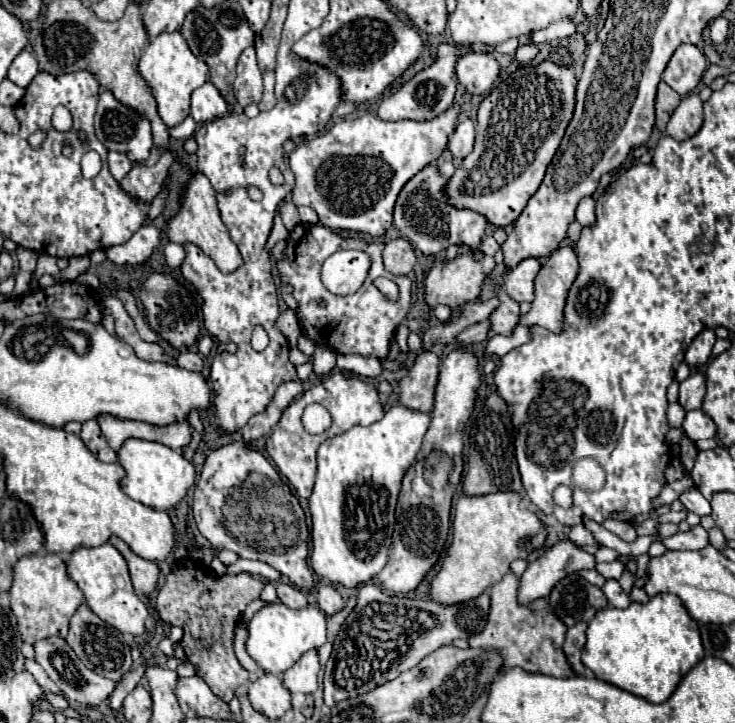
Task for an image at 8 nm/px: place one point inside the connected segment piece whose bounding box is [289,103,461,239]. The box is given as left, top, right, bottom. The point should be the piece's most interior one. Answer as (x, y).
(351, 176)

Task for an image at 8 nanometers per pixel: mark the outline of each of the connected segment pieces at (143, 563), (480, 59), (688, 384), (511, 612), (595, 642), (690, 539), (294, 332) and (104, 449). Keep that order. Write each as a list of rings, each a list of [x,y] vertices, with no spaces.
[[[111,537],[109,543],[127,561],[129,573],[131,573],[131,581],[133,581],[133,587],[135,587],[135,593],[137,595],[149,595],[157,587],[157,579],[159,579],[159,567],[157,567],[157,563],[147,561],[147,559],[135,555],[119,537]]]
[[[465,53],[455,67],[459,83],[471,95],[483,95],[491,89],[493,81],[499,75],[499,63],[489,53]]]
[[[693,371],[681,383],[681,389],[679,389],[679,403],[681,403],[681,407],[685,411],[699,409],[701,403],[703,403],[703,397],[705,397],[705,387],[707,387],[705,373],[703,371]]]
[[[507,573],[499,583],[495,583],[489,589],[489,595],[491,595],[489,621],[479,635],[469,639],[471,647],[501,651],[505,657],[505,669],[519,665],[531,673],[545,673],[553,677],[573,677],[575,673],[561,649],[567,627],[555,617],[547,599],[537,599],[529,607],[521,607],[517,603],[517,587],[519,587],[519,577],[515,577],[513,573]]]
[[[669,593],[655,595],[649,603],[631,603],[627,609],[605,607],[597,611],[595,617],[589,621],[585,635],[587,641],[581,651],[583,665],[591,669],[597,679],[639,695],[651,703],[665,703],[673,695],[685,673],[689,673],[689,669],[693,669],[693,665],[697,665],[697,661],[701,661],[703,657],[697,623],[687,615],[681,601]]]
[[[693,527],[687,533],[675,533],[673,537],[657,537],[667,549],[703,549],[709,545],[709,535],[703,527]]]
[[[283,311],[277,319],[277,327],[287,337],[289,345],[297,347],[297,337],[301,335],[301,329],[299,329],[299,321],[295,317],[295,311]]]
[[[85,421],[83,429],[81,429],[81,439],[87,445],[87,449],[101,461],[105,463],[115,463],[117,461],[117,453],[107,445],[99,423],[97,421]]]

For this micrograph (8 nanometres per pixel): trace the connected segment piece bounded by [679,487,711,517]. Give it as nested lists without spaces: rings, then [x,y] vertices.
[[[695,487],[689,489],[689,491],[685,491],[679,499],[681,499],[681,503],[683,503],[691,513],[697,513],[699,517],[711,513],[711,505],[709,505],[709,501],[707,501]]]

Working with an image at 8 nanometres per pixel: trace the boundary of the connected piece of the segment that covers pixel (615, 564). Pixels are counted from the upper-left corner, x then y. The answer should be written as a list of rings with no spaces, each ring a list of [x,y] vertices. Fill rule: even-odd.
[[[611,561],[611,563],[597,563],[595,569],[597,569],[605,579],[619,579],[621,573],[623,573],[623,569],[625,569],[625,565],[619,563],[619,561]]]

